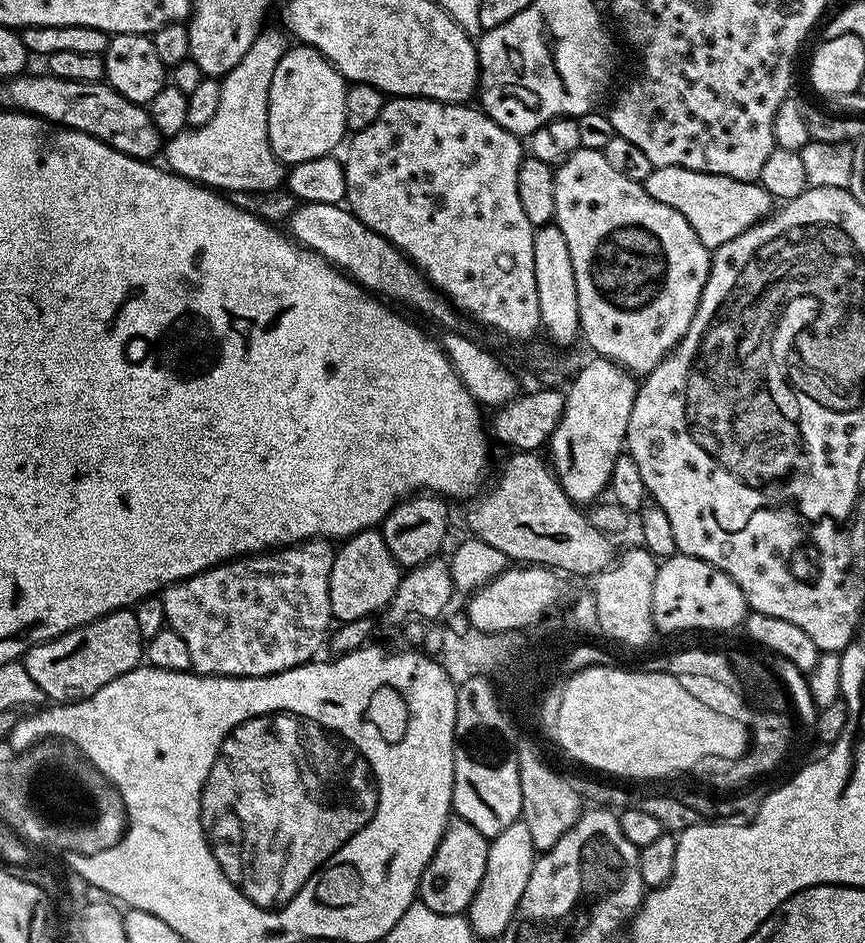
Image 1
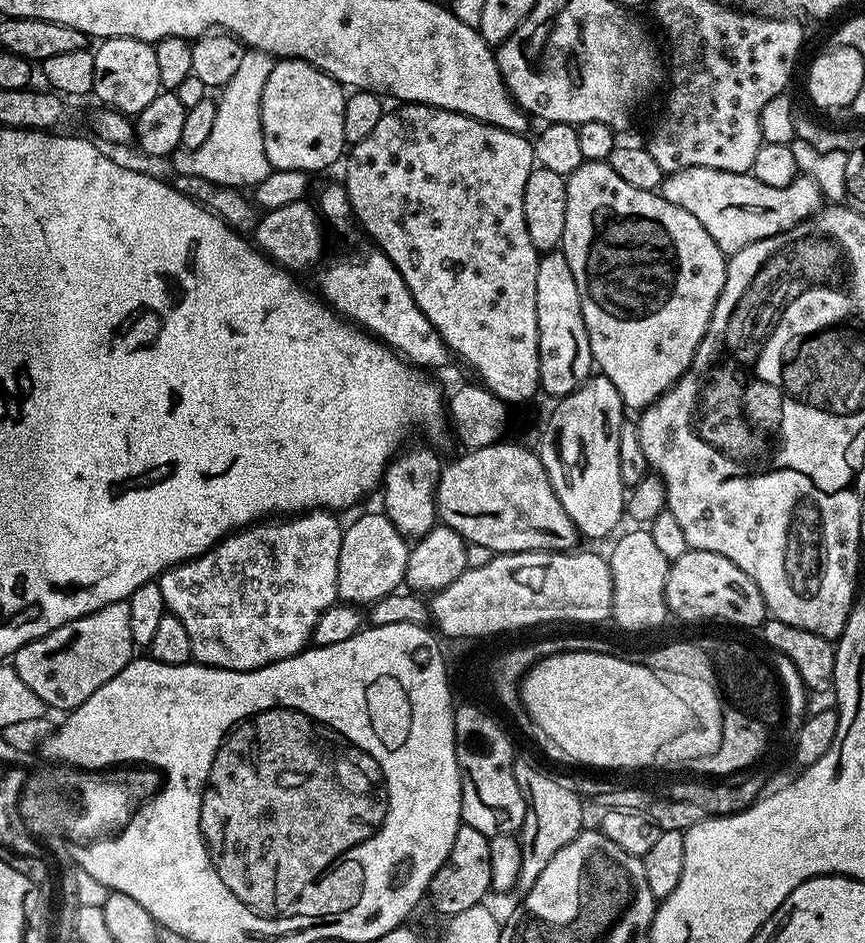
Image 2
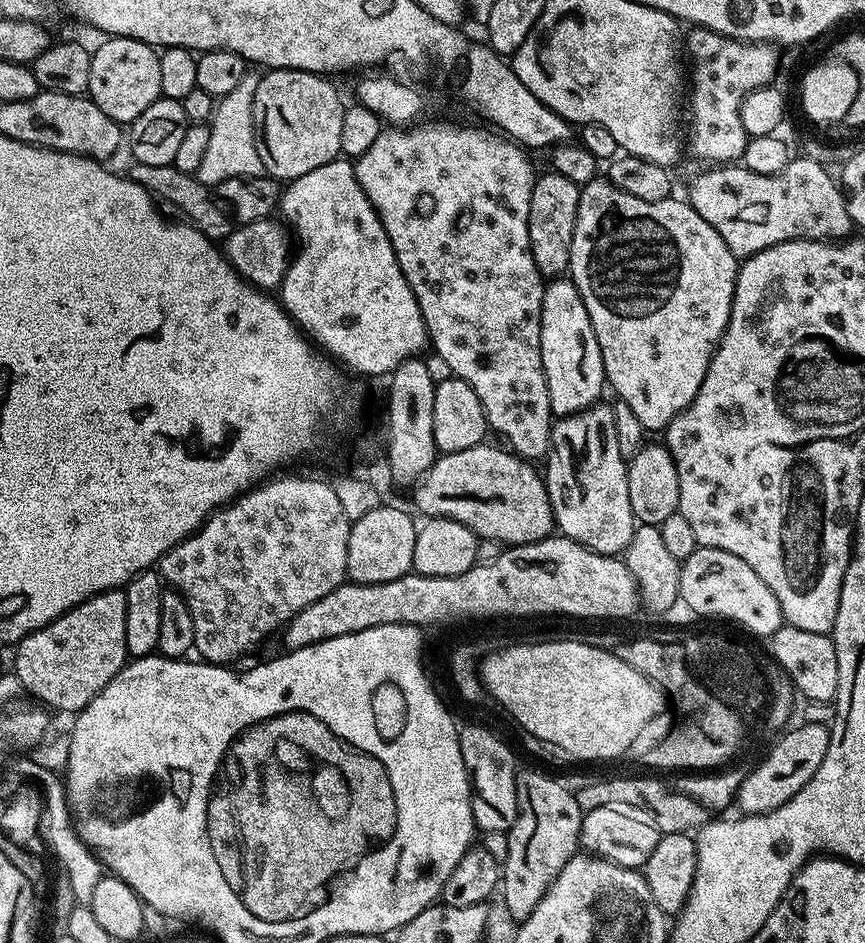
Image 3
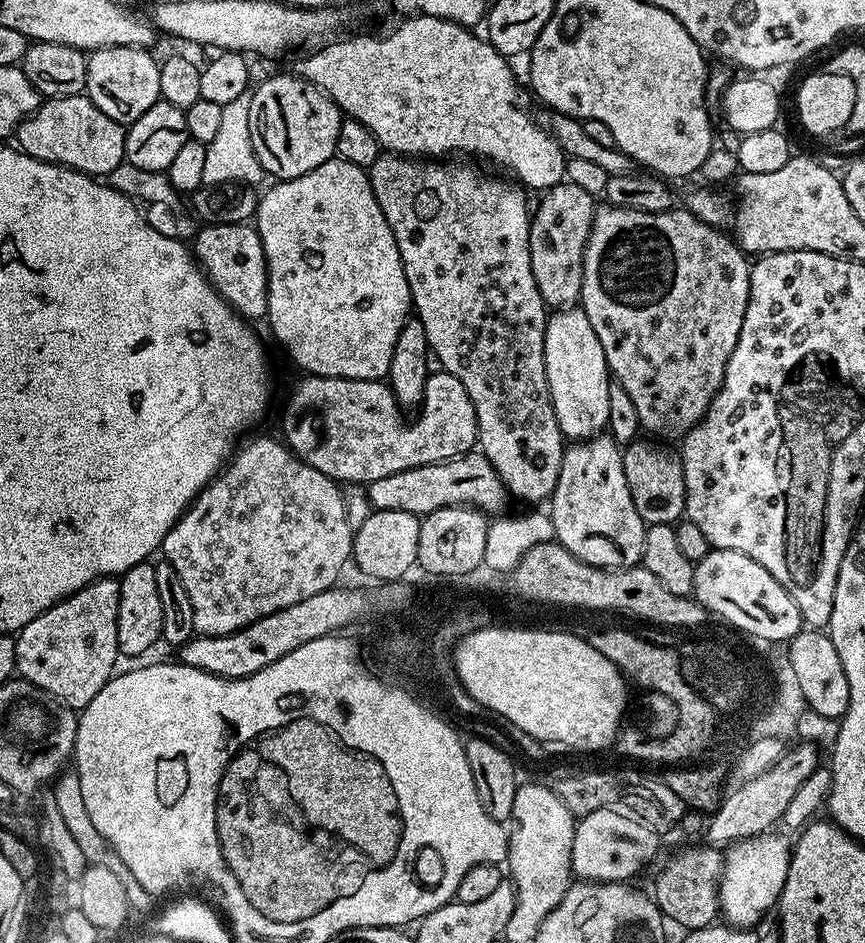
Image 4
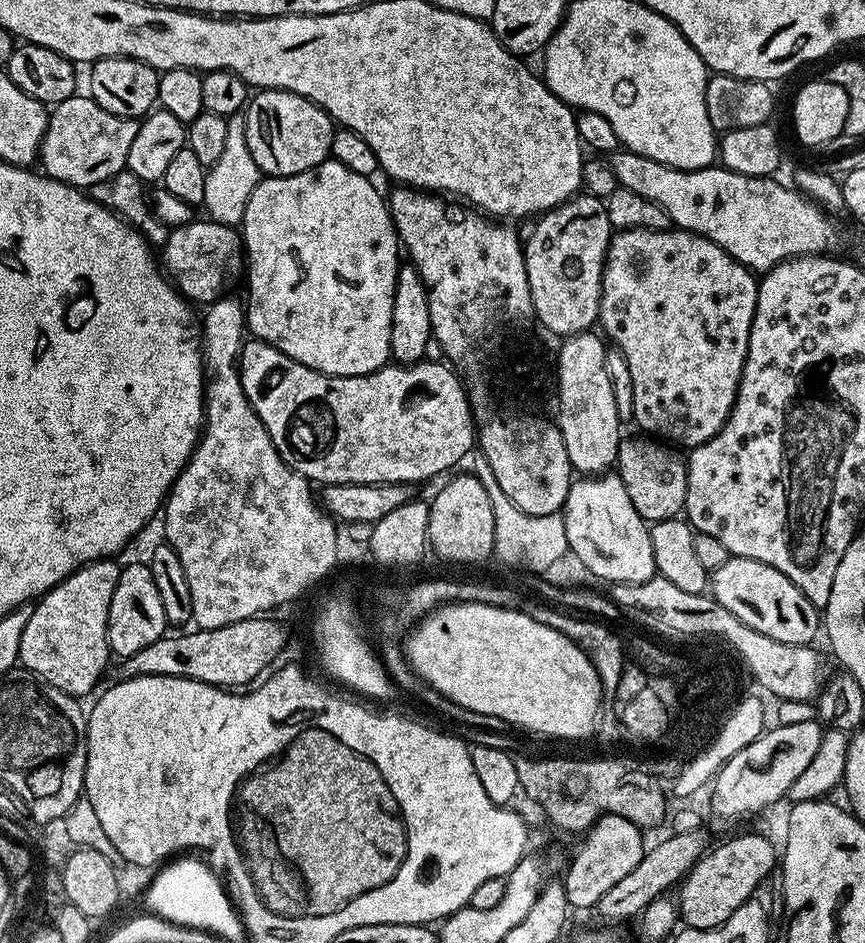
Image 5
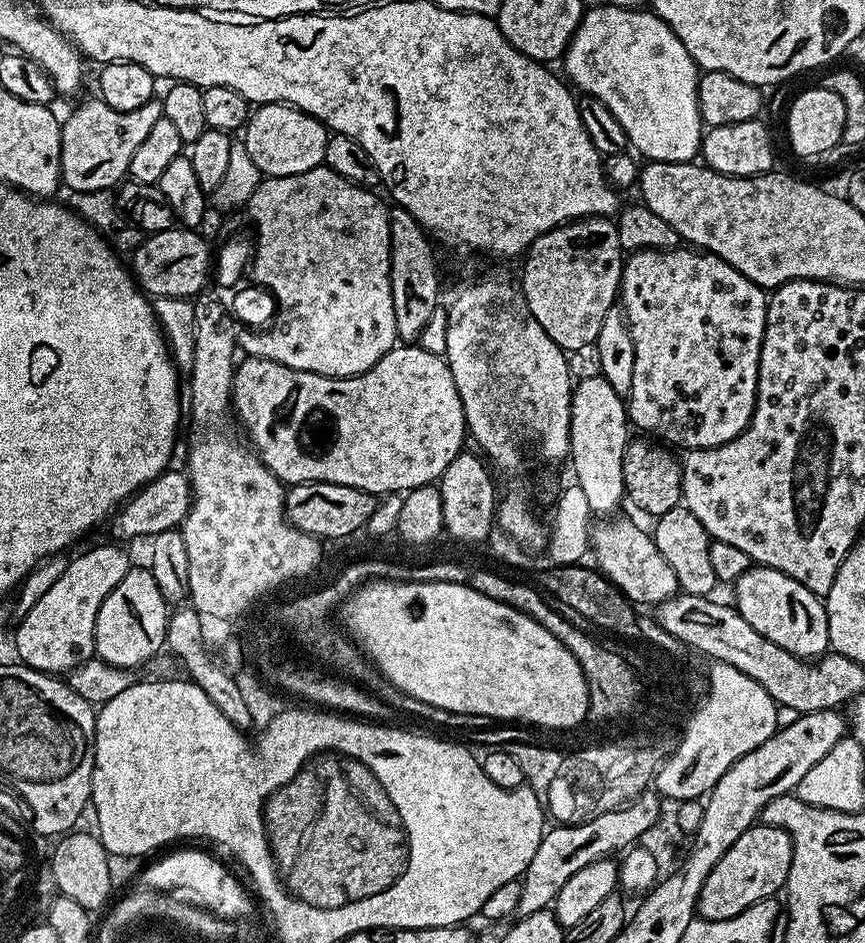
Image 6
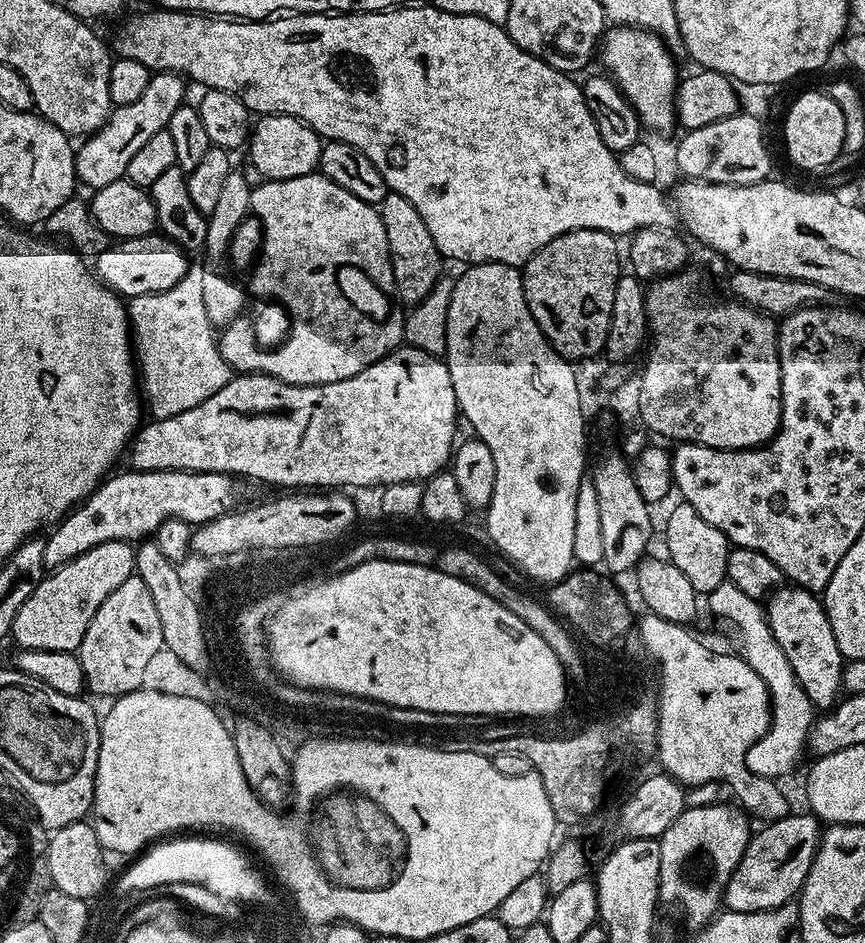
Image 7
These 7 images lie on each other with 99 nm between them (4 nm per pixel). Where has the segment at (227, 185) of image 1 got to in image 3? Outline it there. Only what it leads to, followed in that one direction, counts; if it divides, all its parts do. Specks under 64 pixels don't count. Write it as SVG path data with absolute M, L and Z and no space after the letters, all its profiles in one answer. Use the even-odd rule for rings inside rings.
M246 74L242 82L238 82L238 86L217 103L210 121L210 147L202 157L202 166L195 173L203 184L215 186L226 178L259 176L265 171L254 130L254 94L257 90L257 77Z

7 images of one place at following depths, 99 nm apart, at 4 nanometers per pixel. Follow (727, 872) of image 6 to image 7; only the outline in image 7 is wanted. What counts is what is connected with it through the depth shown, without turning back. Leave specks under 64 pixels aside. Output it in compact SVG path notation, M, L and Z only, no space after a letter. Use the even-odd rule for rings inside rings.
M789 814L765 823L760 833L749 839L742 860L724 891L723 907L730 912L770 910L795 901L803 888L820 844L822 824L816 816Z

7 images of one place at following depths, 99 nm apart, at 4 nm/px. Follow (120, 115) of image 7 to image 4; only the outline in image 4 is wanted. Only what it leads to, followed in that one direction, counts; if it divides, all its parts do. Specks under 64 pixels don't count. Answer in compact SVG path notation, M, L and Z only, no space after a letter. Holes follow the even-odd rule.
M87 95L53 96L17 126L15 143L20 151L51 164L64 164L88 176L107 178L114 166L125 163L125 125L102 114Z

